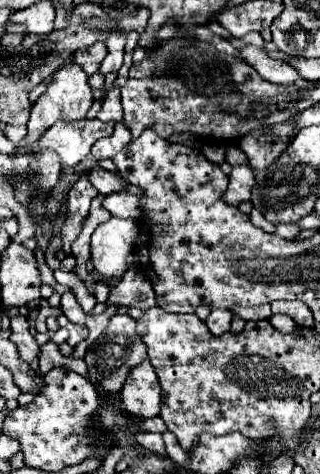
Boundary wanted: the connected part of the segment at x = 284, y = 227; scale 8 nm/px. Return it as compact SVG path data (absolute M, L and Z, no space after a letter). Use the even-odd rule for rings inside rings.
M274 224L276 226L276 236L280 236L280 238L284 238L284 240L294 240L294 236L300 232L300 228L296 226L296 224Z

